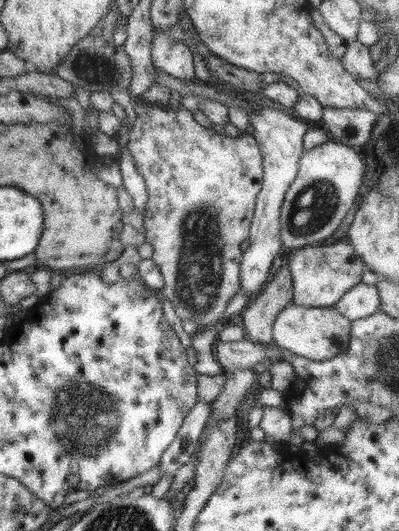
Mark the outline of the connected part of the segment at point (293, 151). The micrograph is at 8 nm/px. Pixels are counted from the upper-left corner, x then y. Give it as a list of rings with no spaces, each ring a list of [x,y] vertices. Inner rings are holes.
[[[262,107],[249,114],[251,125],[255,127],[253,137],[257,140],[262,153],[263,179],[262,188],[256,199],[254,214],[250,223],[250,245],[242,253],[240,263],[240,291],[256,295],[262,291],[273,267],[273,259],[277,257],[283,245],[280,238],[280,213],[286,191],[290,188],[298,174],[298,161],[303,155],[303,138],[312,124],[293,117],[284,111]]]

